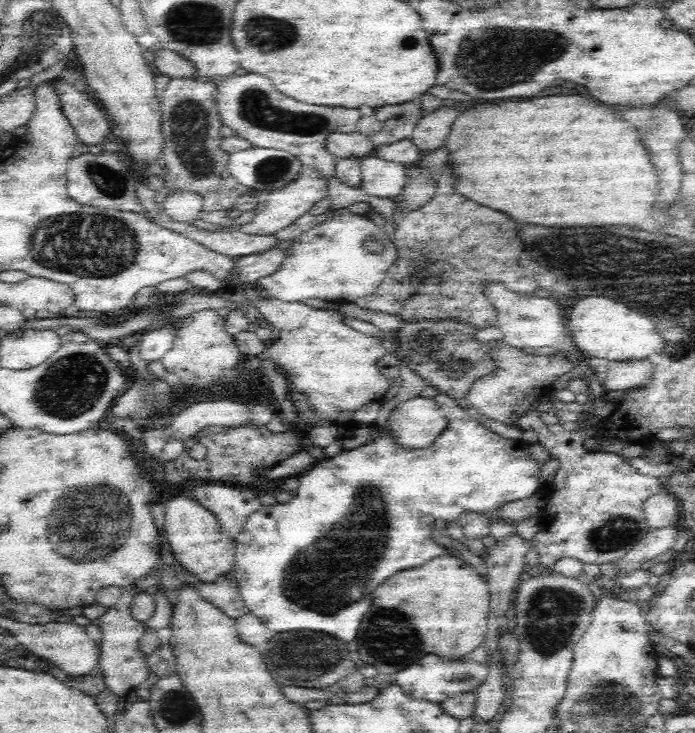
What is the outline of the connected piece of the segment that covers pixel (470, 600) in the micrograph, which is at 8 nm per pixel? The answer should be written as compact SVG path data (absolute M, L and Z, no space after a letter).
M440 556L414 570L404 570L400 576L388 578L376 588L373 595L372 610L364 615L356 642L366 664L384 666L376 668L378 672L395 675L426 654L438 654L442 658L456 660L471 653L484 640L490 602L488 584L468 564L462 564L454 556Z

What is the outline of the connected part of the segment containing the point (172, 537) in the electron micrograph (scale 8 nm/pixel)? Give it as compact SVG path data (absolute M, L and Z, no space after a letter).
M185 495L172 496L165 503L164 526L164 535L171 546L173 557L202 583L213 583L232 570L235 558L234 540L219 530L215 515L198 501Z

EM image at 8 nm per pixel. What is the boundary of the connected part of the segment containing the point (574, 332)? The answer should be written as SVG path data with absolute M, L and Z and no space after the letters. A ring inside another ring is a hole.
M585 296L574 304L567 332L583 357L606 359L610 362L634 362L662 354L664 338L644 314L632 312L628 306L604 296Z

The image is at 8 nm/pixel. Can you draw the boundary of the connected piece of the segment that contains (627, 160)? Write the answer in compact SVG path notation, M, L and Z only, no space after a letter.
M544 96L544 98L532 98L524 102L494 102L494 104L478 104L466 112L462 112L451 126L450 136L445 140L448 158L454 166L454 172L458 174L455 189L466 198L480 202L482 206L488 206L492 210L500 210L508 214L512 220L520 224L538 224L538 226L640 226L643 231L654 232L661 230L652 216L652 206L658 200L658 176L650 162L650 156L646 148L642 146L638 138L638 130L632 128L632 124L626 124L624 120L614 116L614 110L602 104L596 104L584 96Z

